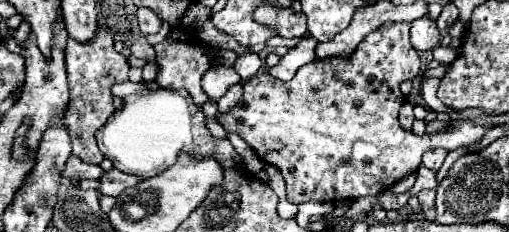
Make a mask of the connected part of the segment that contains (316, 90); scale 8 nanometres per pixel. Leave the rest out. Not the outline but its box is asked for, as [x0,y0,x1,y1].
[217,22,493,202]

